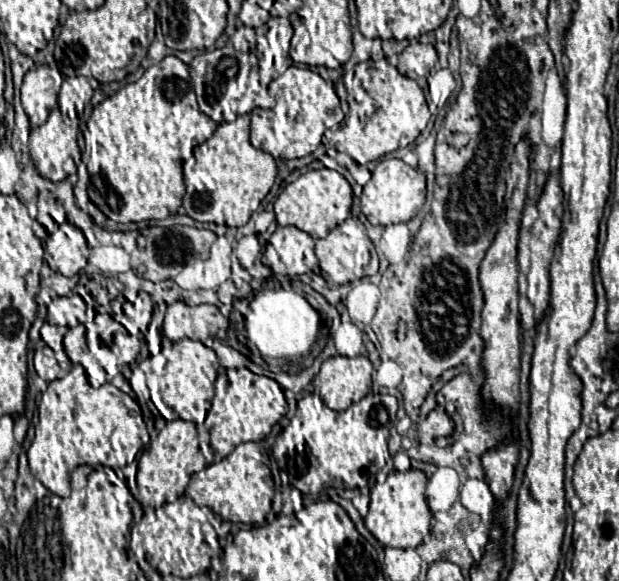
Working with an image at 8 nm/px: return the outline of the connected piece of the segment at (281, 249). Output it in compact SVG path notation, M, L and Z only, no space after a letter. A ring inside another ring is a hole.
M277 220L276 232L270 238L270 244L280 254L280 260L286 264L288 274L306 274L316 268L318 258L314 254L314 238L296 226L280 226Z

